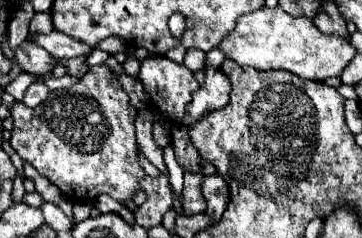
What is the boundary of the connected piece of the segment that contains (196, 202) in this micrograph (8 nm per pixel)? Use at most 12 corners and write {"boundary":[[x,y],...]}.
{"boundary":[[185,171],[183,213],[203,213],[205,175]]}

